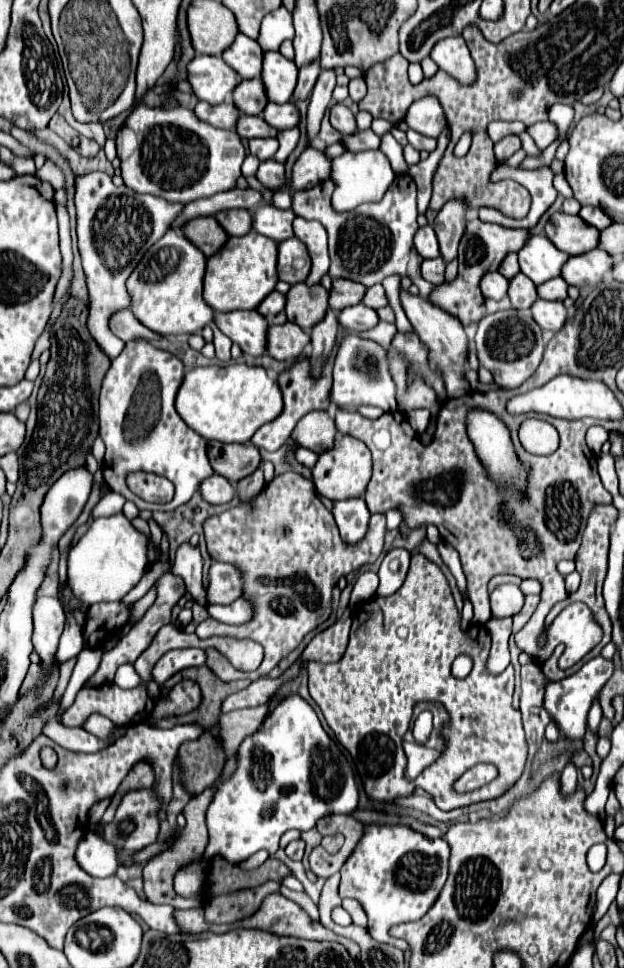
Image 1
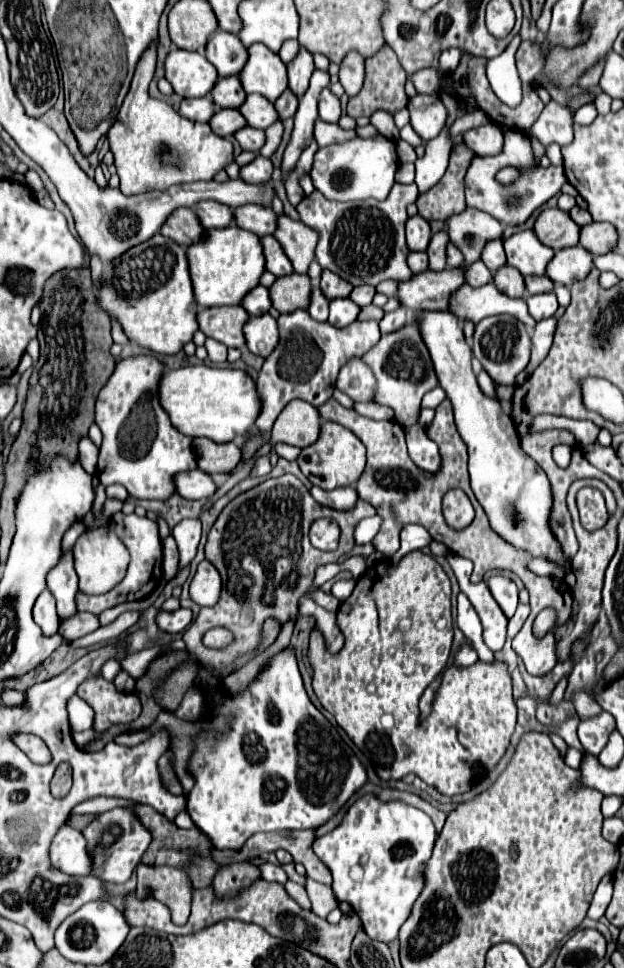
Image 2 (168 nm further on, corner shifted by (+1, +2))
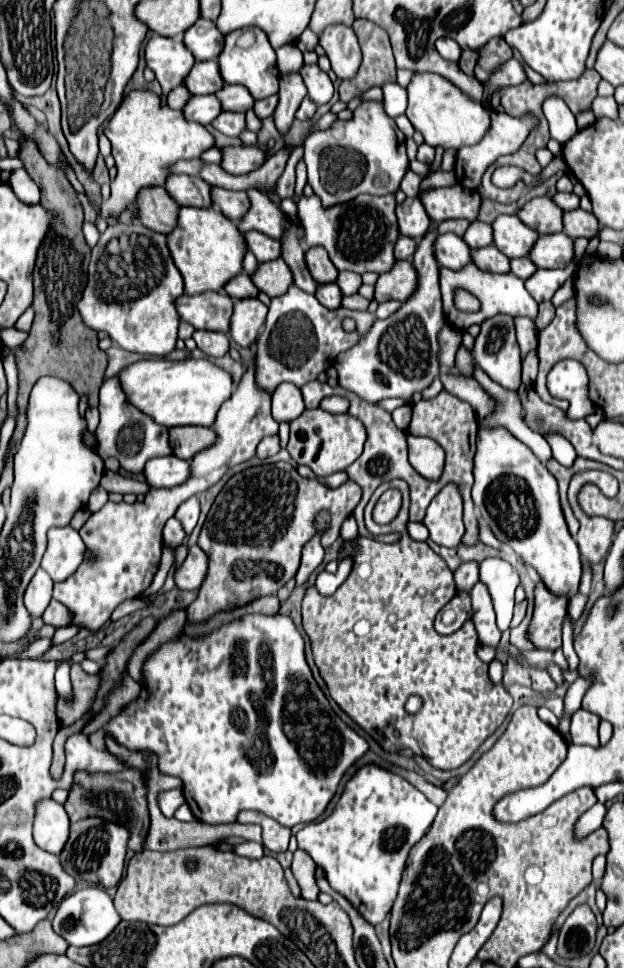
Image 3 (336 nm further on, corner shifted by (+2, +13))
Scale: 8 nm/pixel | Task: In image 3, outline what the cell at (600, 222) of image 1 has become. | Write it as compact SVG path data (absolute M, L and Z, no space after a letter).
M556 192L552 200L554 200L562 210L576 210L576 208L578 208L578 204L580 204L580 198L578 198L574 192L570 192L570 194Z

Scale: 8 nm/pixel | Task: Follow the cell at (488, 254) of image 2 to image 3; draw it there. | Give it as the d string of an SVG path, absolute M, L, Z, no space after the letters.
M476 220L476 222L472 222L470 228L466 230L464 240L466 240L466 244L468 244L472 250L492 246L492 226L486 224L486 222Z

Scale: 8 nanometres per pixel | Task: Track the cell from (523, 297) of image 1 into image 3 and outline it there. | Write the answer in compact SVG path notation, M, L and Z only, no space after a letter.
M496 246L472 250L472 260L478 268L482 268L486 272L496 272L496 274L510 272L510 260L500 250L496 250Z

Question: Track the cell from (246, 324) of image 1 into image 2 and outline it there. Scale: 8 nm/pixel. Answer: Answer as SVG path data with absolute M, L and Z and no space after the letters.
M241 305L209 307L197 313L199 329L207 337L227 347L237 347L237 349L245 347L245 337L241 331L241 327L245 325L245 319L249 319L249 313Z

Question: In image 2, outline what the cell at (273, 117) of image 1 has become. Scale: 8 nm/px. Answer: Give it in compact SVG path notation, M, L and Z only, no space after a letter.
M247 95L239 111L245 117L249 127L267 129L277 121L277 111L273 111L273 103L269 103L267 99L261 99L261 95Z

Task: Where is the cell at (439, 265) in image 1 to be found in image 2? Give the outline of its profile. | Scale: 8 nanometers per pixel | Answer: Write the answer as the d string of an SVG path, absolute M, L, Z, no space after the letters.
M409 253L407 255L407 265L413 273L421 273L427 269L427 255L425 253Z

